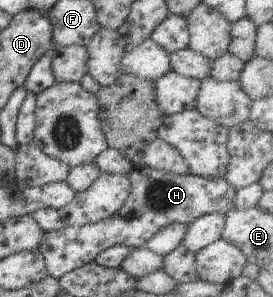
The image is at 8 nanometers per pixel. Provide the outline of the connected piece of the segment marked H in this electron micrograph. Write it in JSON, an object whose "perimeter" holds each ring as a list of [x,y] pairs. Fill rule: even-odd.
{"perimeter":[[[135,165],[128,173],[131,191],[117,215],[83,226],[67,226],[59,231],[45,232],[39,247],[49,276],[58,280],[62,275],[75,271],[83,264],[91,263],[103,251],[113,246],[142,247],[159,230],[171,224],[193,223],[209,214],[226,214],[233,208],[237,190],[225,178],[209,179],[191,173],[175,175],[151,169],[147,165]]]}

